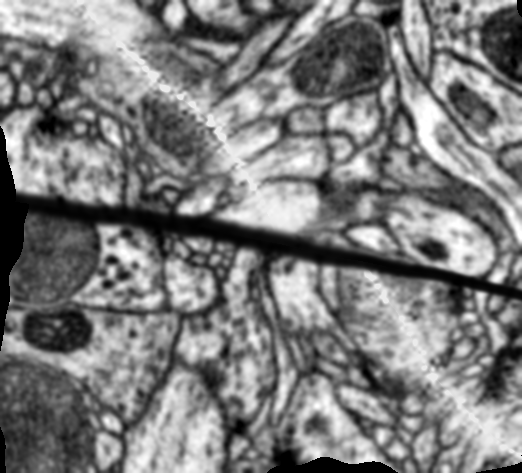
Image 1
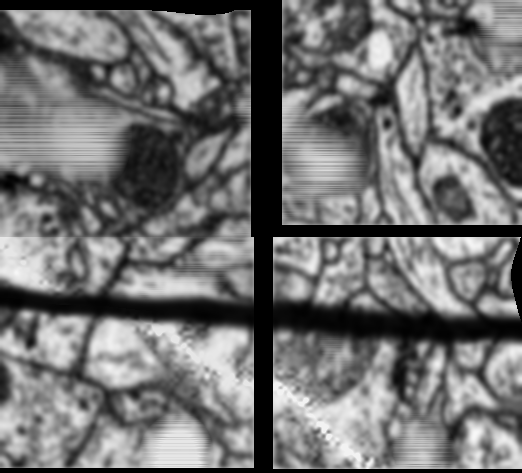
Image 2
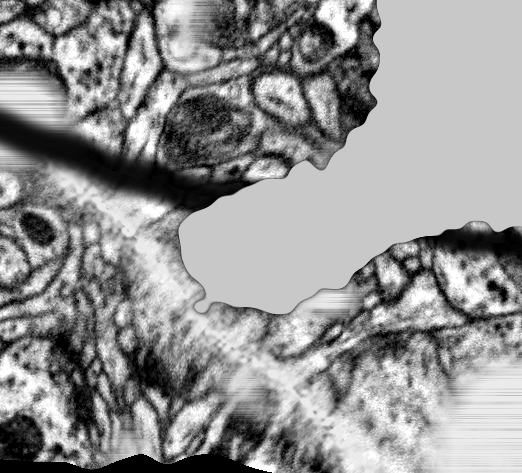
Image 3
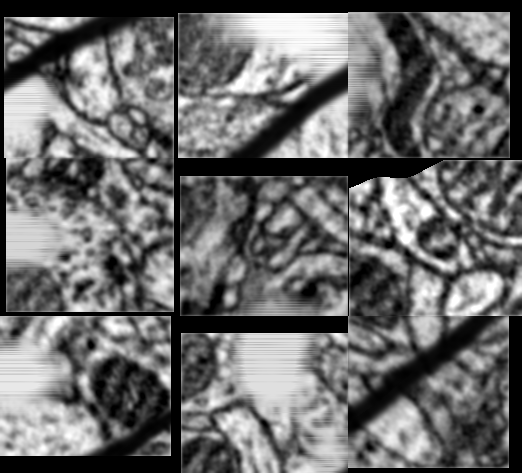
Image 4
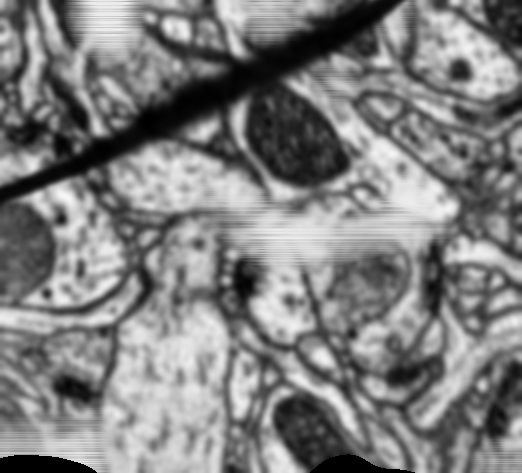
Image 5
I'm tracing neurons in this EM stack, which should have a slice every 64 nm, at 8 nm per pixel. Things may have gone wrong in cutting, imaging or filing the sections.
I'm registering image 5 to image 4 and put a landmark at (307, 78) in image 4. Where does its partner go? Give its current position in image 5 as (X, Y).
(112, 293)

